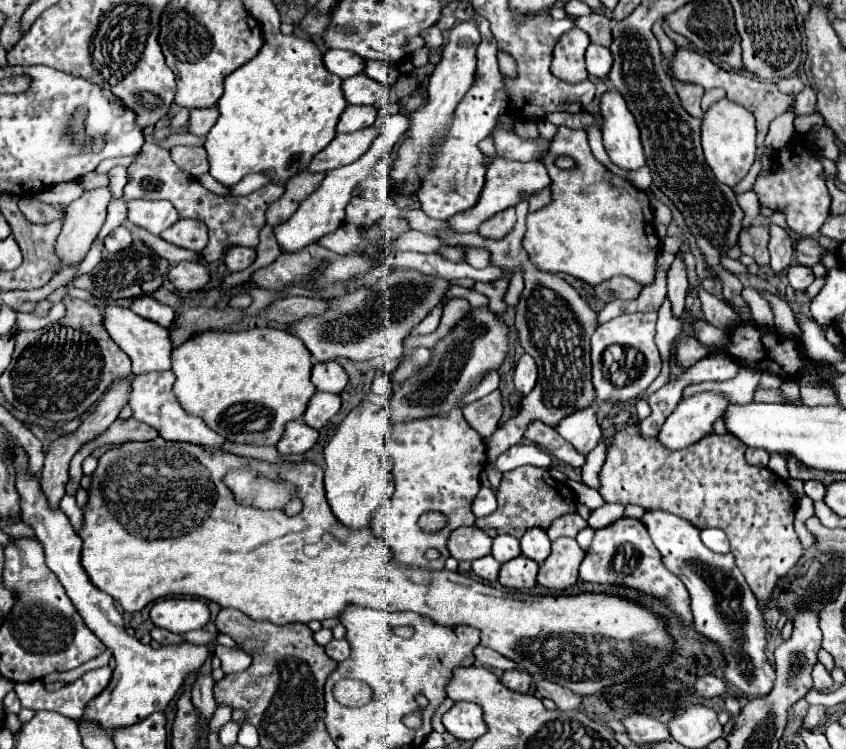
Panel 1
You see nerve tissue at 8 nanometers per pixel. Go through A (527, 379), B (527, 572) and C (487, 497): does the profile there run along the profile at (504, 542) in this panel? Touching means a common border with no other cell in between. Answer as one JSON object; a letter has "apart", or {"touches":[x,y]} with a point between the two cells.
{"A":"apart","B":{"touches":[512,558]},"C":"apart"}

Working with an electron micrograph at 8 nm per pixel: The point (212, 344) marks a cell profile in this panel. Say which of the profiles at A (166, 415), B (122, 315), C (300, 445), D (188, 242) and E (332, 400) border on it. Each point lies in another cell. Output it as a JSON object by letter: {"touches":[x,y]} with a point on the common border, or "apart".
{"A":{"touches":[190,412]},"B":{"touches":[171,358]},"C":{"touches":[284,428]},"D":"apart","E":{"touches":[307,404]}}

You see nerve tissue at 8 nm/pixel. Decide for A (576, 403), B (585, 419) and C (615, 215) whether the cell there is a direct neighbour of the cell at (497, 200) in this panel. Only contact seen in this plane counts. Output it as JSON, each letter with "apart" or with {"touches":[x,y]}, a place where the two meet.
{"A":{"touches":[459,230]},"B":"apart","C":{"touches":[547,173]}}

